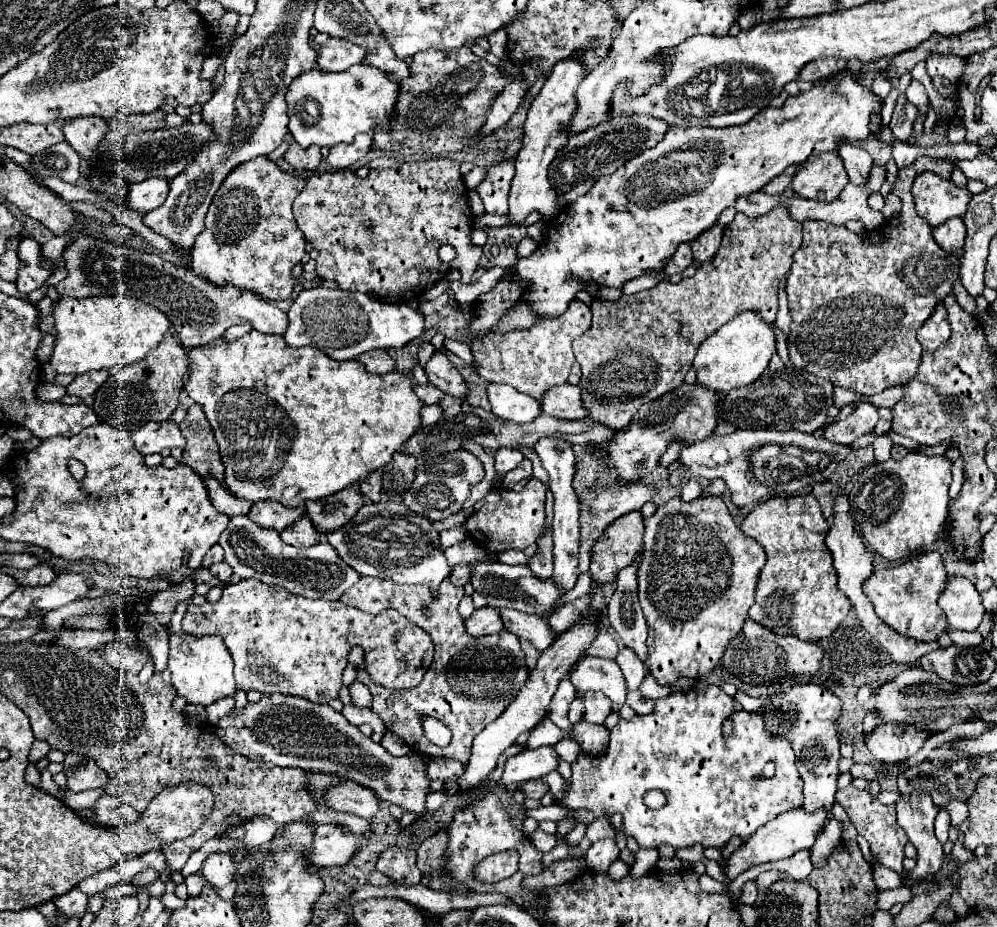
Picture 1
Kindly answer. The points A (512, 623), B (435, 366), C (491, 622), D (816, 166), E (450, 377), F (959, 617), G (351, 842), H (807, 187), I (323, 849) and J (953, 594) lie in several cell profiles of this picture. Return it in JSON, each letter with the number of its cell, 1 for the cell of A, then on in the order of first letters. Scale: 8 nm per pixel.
{"A":1,"B":2,"C":3,"D":4,"E":2,"F":5,"G":6,"H":4,"I":6,"J":5}

